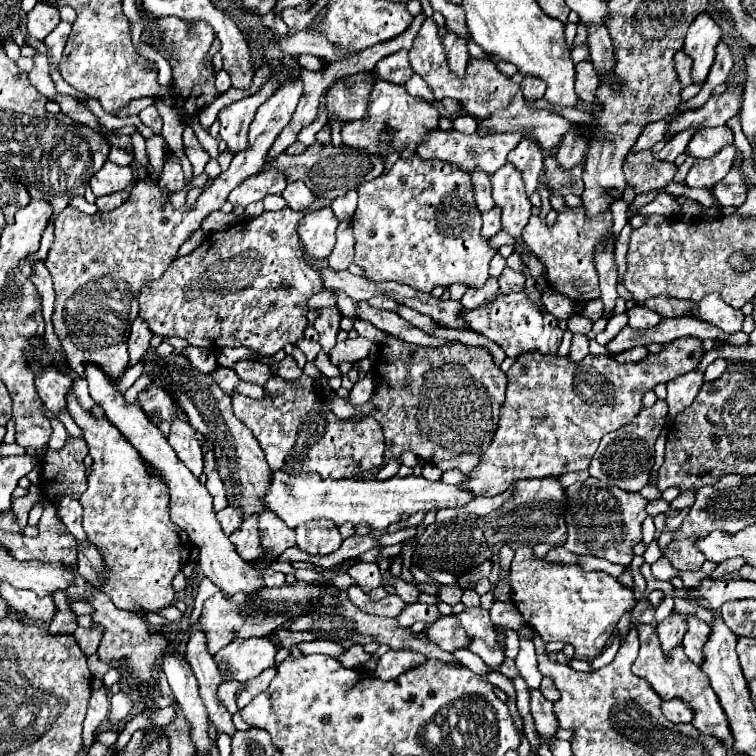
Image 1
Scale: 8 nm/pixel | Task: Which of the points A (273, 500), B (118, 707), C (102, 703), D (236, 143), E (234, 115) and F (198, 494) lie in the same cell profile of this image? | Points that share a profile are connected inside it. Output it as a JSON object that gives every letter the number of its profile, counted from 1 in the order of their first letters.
{"A":1,"B":2,"C":3,"D":4,"E":4,"F":5}

